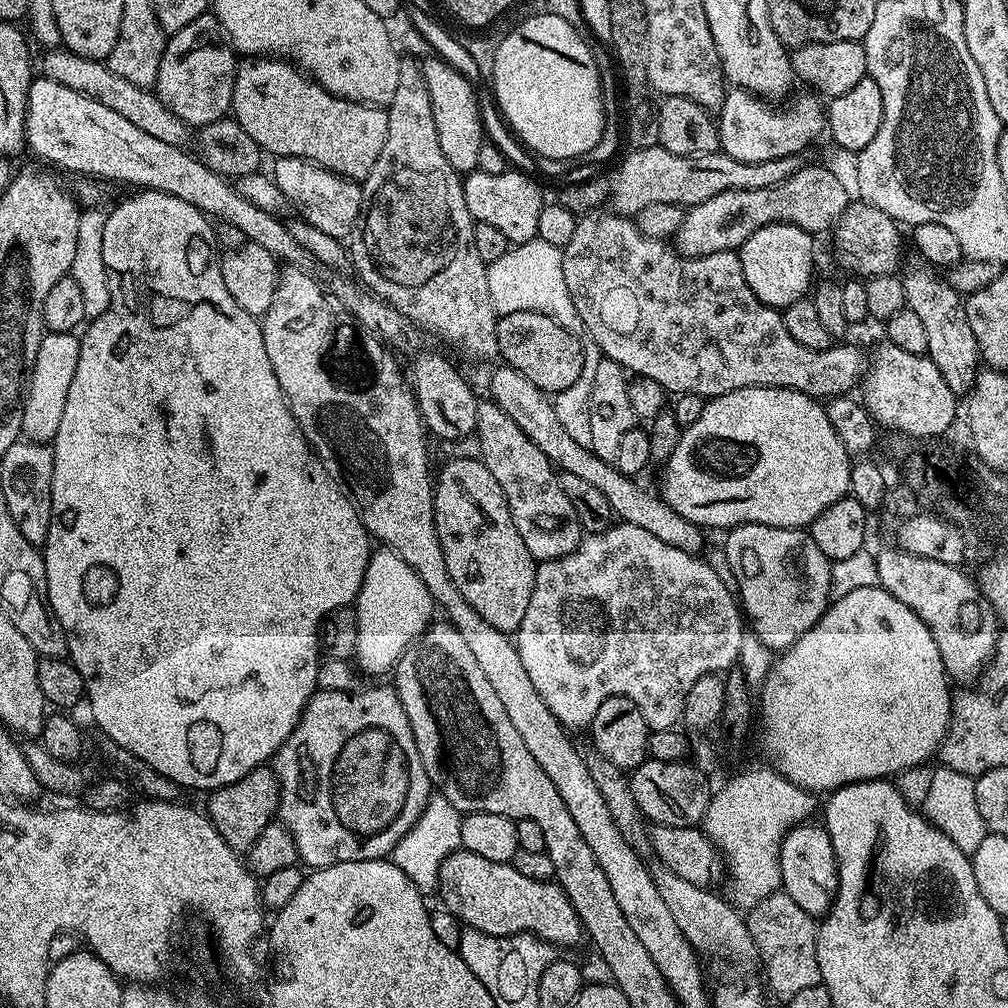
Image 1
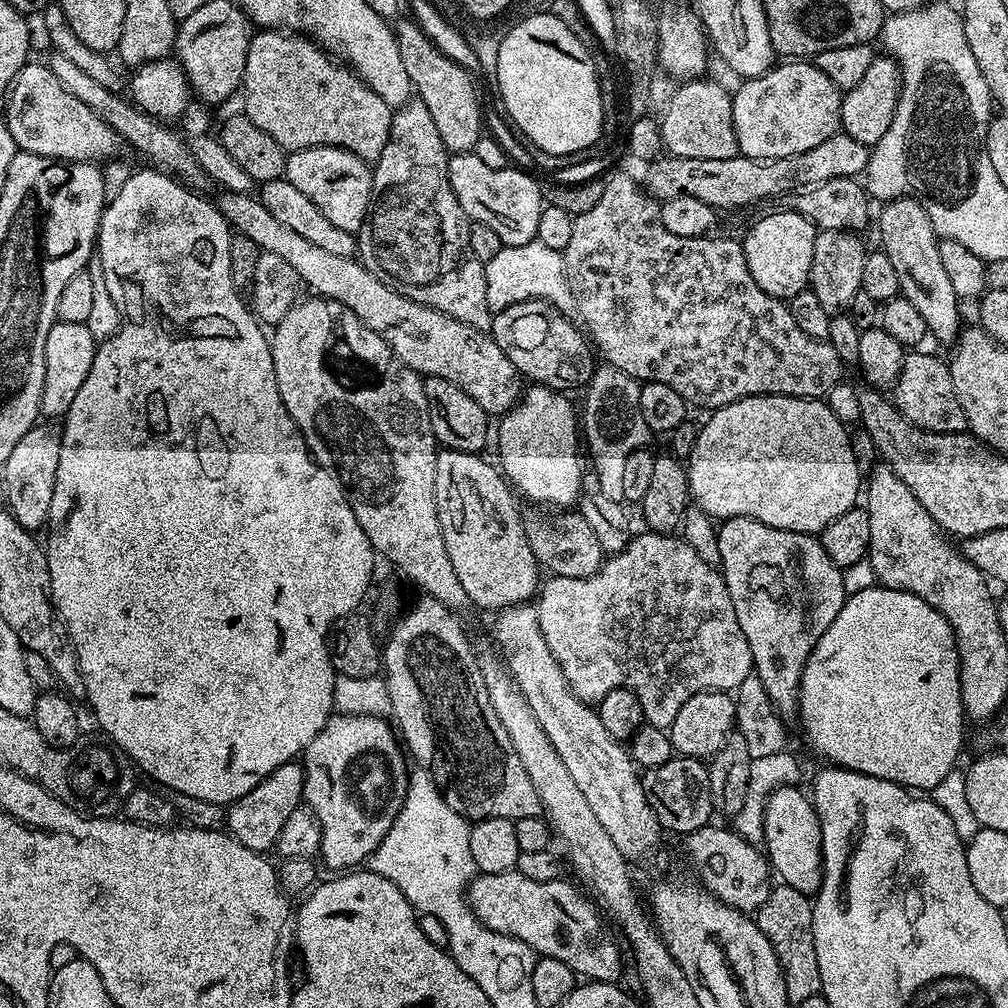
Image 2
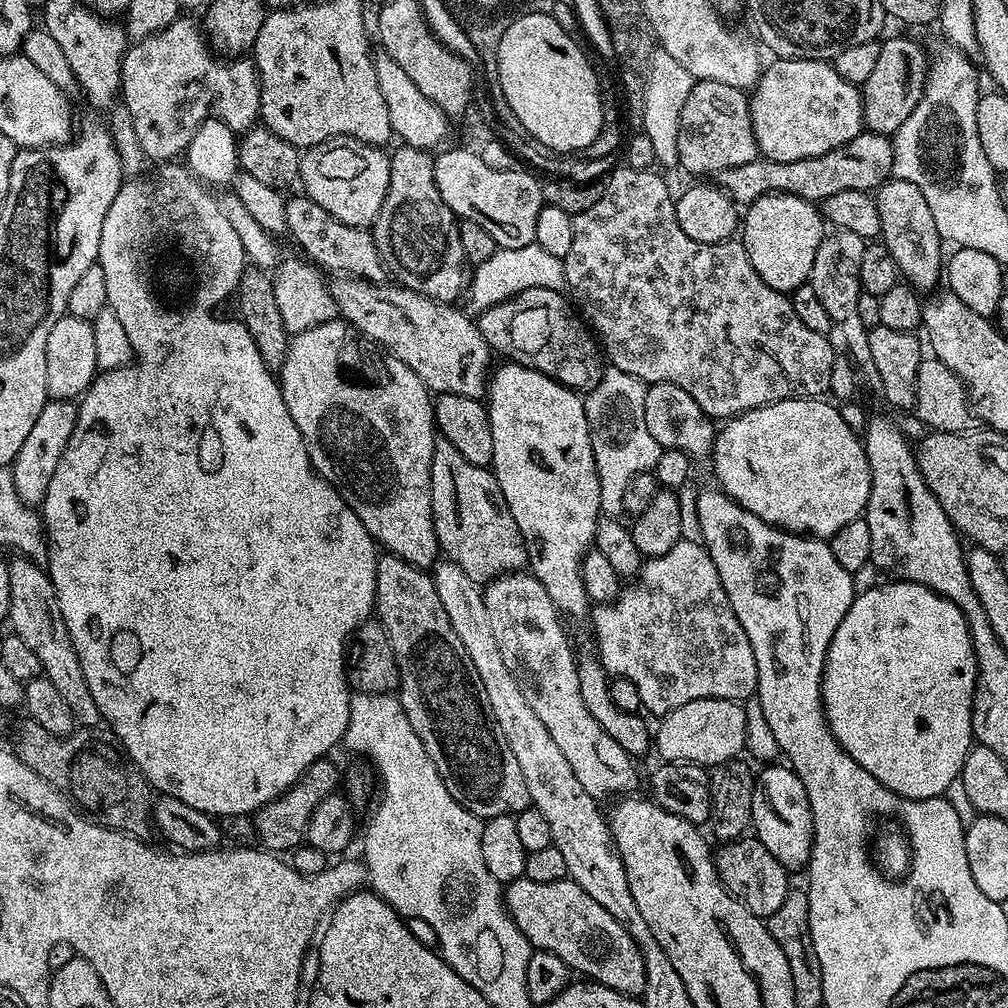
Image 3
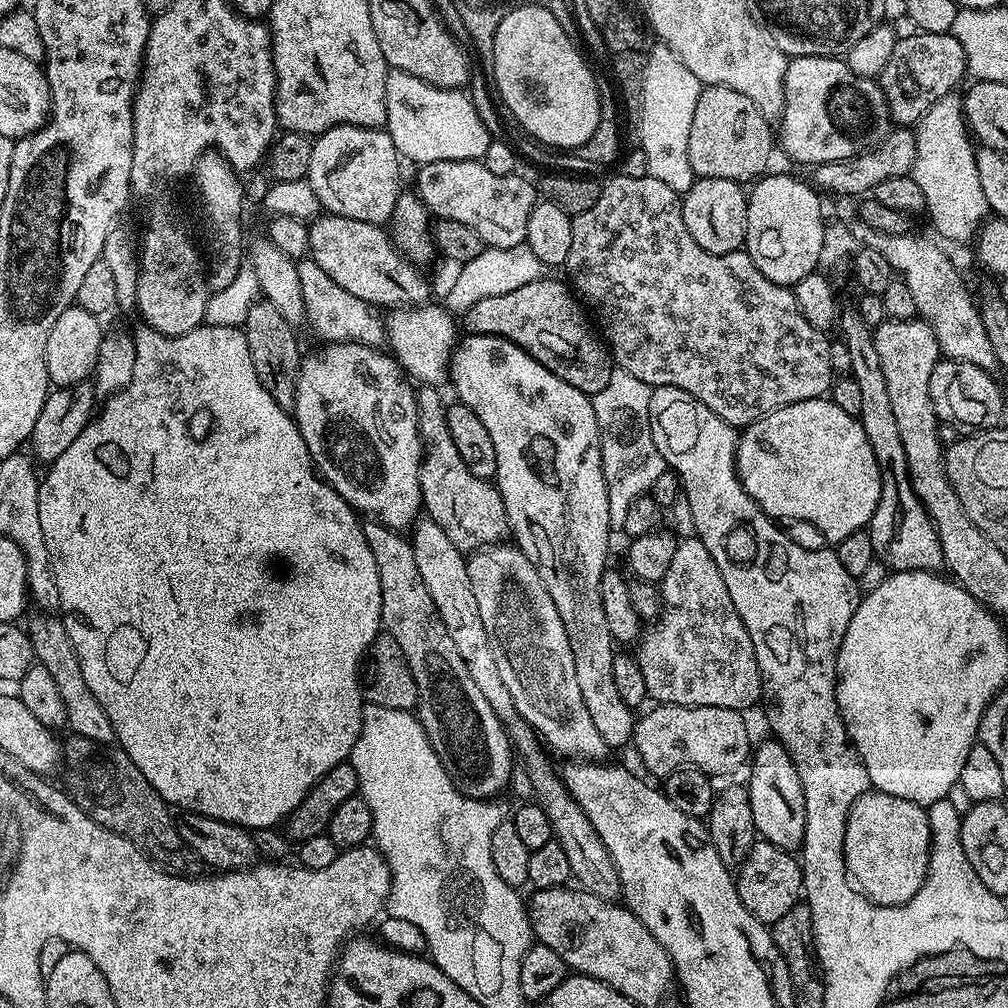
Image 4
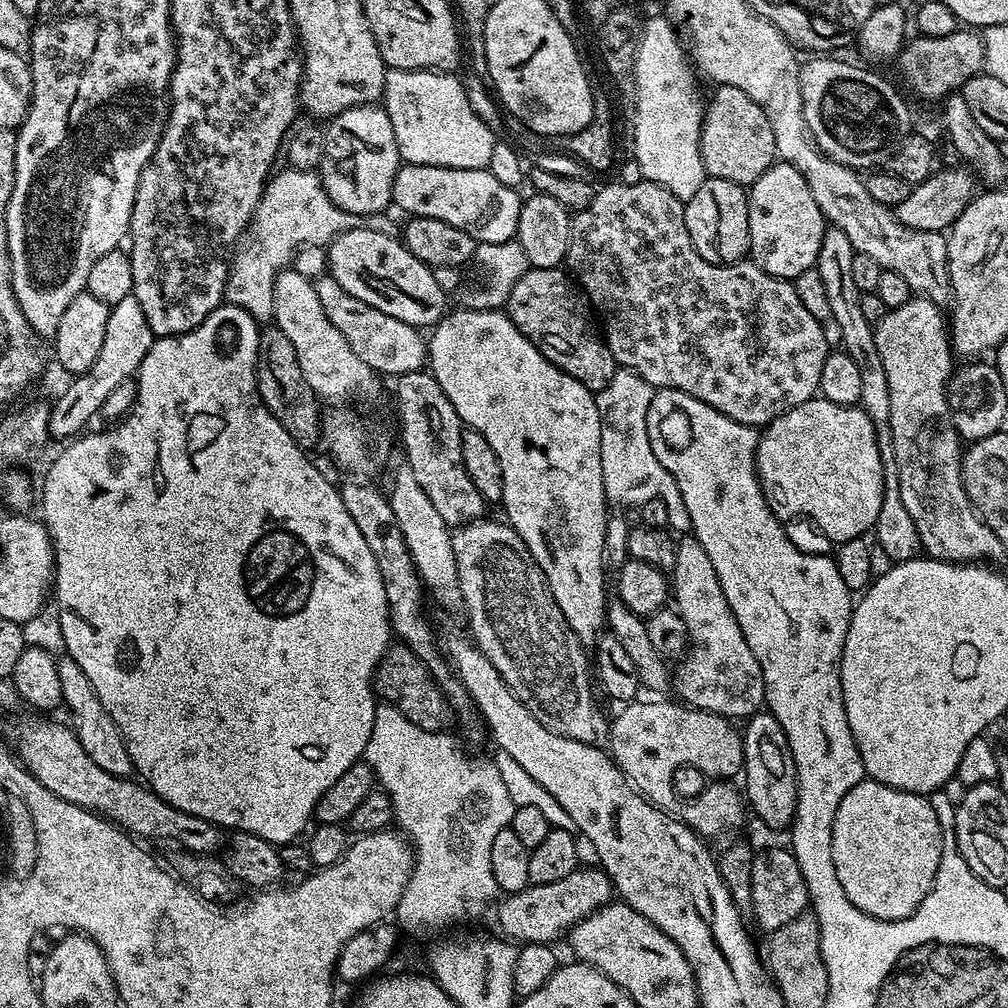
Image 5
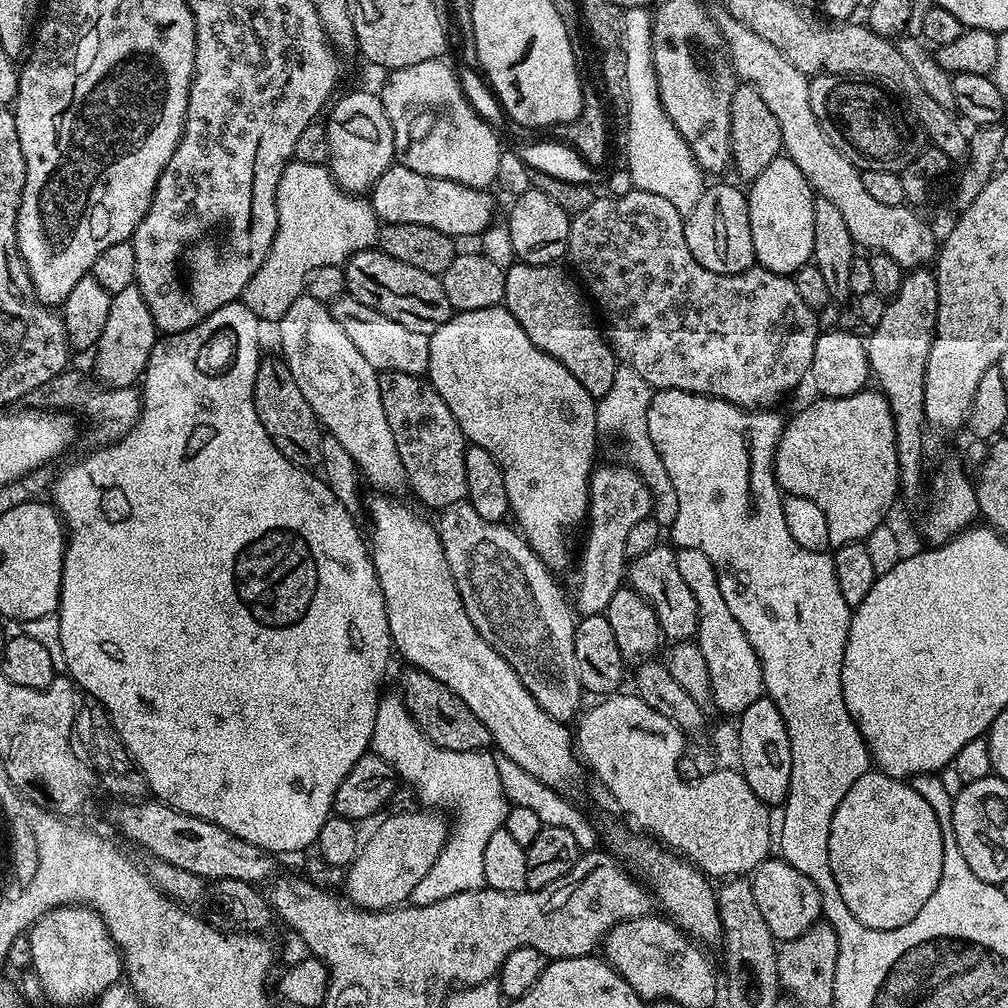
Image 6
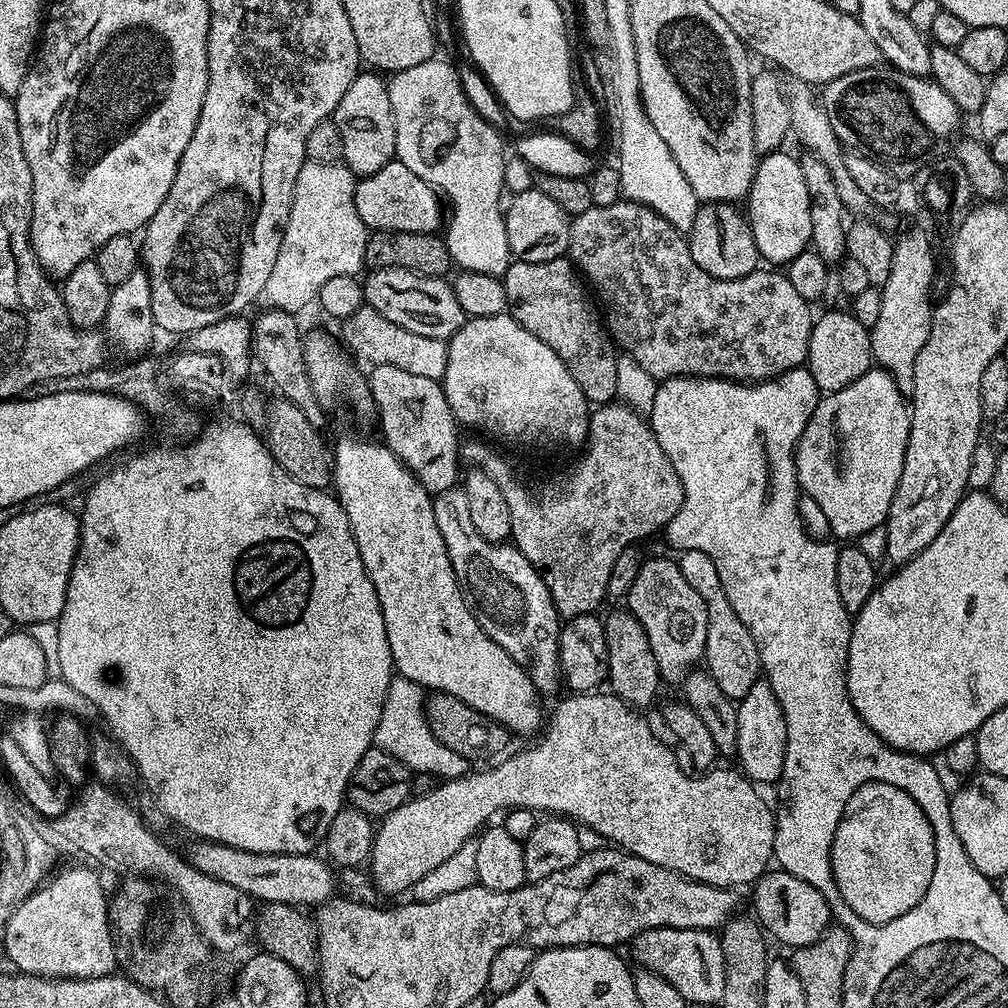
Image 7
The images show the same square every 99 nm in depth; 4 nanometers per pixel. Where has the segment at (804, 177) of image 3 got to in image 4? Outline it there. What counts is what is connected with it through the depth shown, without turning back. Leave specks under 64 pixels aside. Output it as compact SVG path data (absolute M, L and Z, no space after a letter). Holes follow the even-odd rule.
M900 126L879 142L873 143L867 150L859 152L857 156L842 158L838 162L815 165L811 169L812 177L810 177L810 180L821 193L837 192L840 196L856 196L855 198L860 198L865 194L872 194L880 182L909 175L915 157L915 131L911 127Z

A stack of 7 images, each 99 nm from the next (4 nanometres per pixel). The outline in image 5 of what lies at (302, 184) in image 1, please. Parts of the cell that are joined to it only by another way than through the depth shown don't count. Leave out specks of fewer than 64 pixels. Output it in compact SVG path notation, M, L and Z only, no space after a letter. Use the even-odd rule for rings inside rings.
M363 104L357 108L346 110L342 114L333 116L327 121L326 131L324 134L324 157L320 163L318 175L322 186L325 188L326 194L329 195L330 202L332 202L334 206L340 208L342 211L349 212L351 215L359 216L361 218L367 218L372 215L383 213L385 209L387 209L389 205L392 204L394 178L396 177L396 171L400 169L401 163L402 161L400 158L400 151L398 150L398 142L394 138L394 126L390 126L390 118L387 116L387 114L384 113L383 107Z

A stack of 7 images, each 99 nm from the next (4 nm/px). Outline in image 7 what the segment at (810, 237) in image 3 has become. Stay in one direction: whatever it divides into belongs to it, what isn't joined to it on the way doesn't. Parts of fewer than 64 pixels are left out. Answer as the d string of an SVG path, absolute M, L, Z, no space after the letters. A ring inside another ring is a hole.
M777 150L759 157L756 165L756 173L752 179L752 185L746 197L748 212L746 219L752 233L754 242L760 251L761 261L772 266L787 266L798 254L809 251L812 239L810 238L810 194L806 194L806 178L802 178L799 159L785 150Z

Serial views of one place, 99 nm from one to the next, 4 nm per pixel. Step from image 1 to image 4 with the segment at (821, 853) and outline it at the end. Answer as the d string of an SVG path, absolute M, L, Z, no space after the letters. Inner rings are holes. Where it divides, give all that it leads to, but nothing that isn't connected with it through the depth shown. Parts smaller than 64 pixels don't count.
M775 738L767 739L757 748L755 745L756 765L754 760L751 765L752 777L746 781L750 810L754 814L754 826L759 839L768 840L774 846L785 850L796 850L803 845L806 834L806 798L802 794L802 782L784 745Z

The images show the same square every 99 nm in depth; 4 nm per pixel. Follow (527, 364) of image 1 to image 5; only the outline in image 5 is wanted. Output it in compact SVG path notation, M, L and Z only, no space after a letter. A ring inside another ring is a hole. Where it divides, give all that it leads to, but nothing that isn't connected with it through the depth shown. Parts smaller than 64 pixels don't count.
M529 267L528 272L514 282L514 290L510 290L506 314L550 363L582 382L582 386L594 394L601 392L610 378L614 378L618 367L614 354L610 354L585 297L563 267Z

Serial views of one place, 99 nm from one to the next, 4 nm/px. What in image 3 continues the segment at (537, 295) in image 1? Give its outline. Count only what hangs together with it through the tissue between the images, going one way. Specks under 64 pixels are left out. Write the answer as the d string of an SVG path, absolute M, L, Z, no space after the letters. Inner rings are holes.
M536 243L517 248L497 247L496 252L490 254L490 258L486 258L486 262L475 265L473 272L476 273L473 276L471 273L466 284L466 308L472 314L484 312L487 308L493 308L503 300L509 300L511 296L531 288L549 288L559 292L565 287L563 259L542 250L542 246ZM608 366L598 386L587 389L583 397L600 483L600 511L608 518L619 517L624 512L624 495L630 478L655 469L659 461L662 449L646 427L647 393L643 380L626 374L626 370Z

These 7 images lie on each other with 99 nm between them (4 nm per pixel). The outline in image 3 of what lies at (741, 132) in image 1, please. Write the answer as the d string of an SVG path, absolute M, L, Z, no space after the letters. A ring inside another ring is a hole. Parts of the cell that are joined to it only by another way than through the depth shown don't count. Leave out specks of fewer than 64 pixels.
M776 58L771 62L750 92L754 138L763 159L798 162L802 158L814 158L865 131L861 89L846 82L829 61Z

